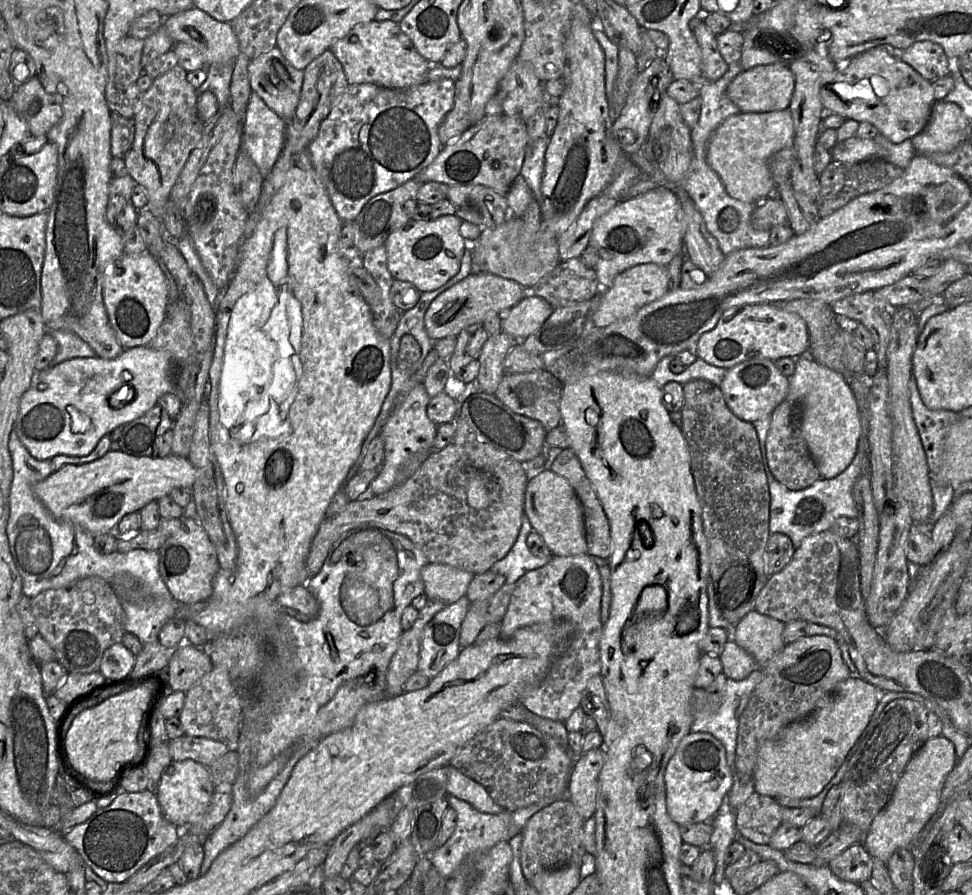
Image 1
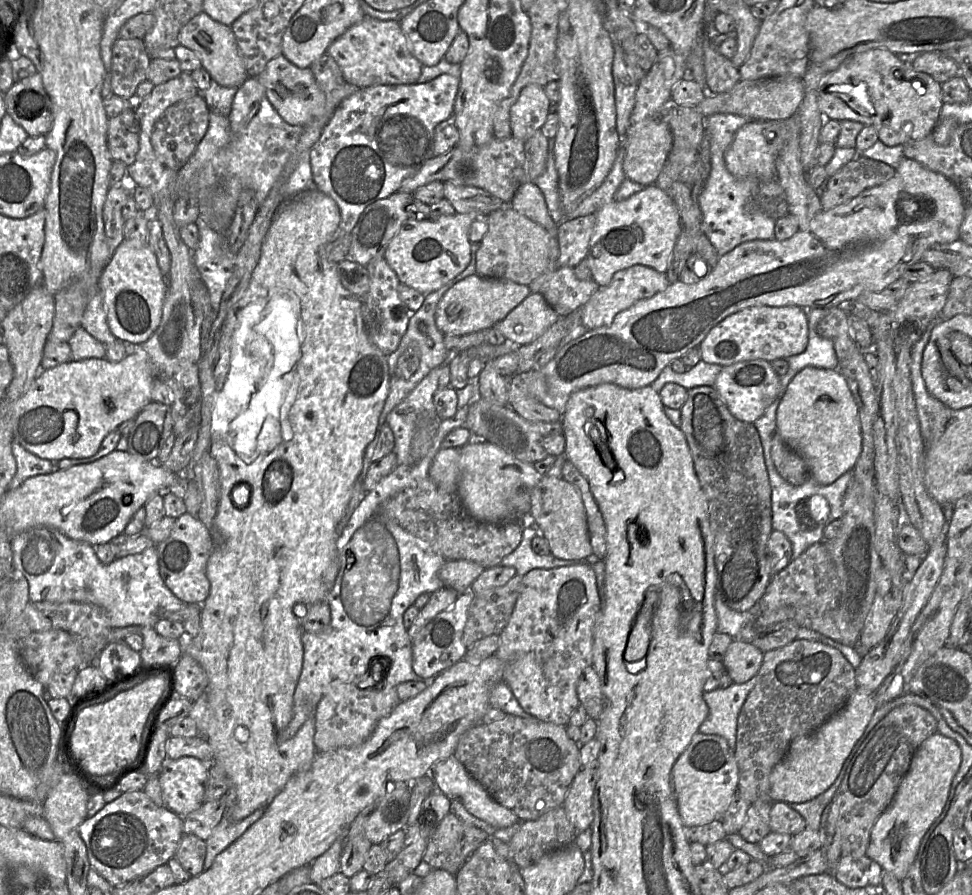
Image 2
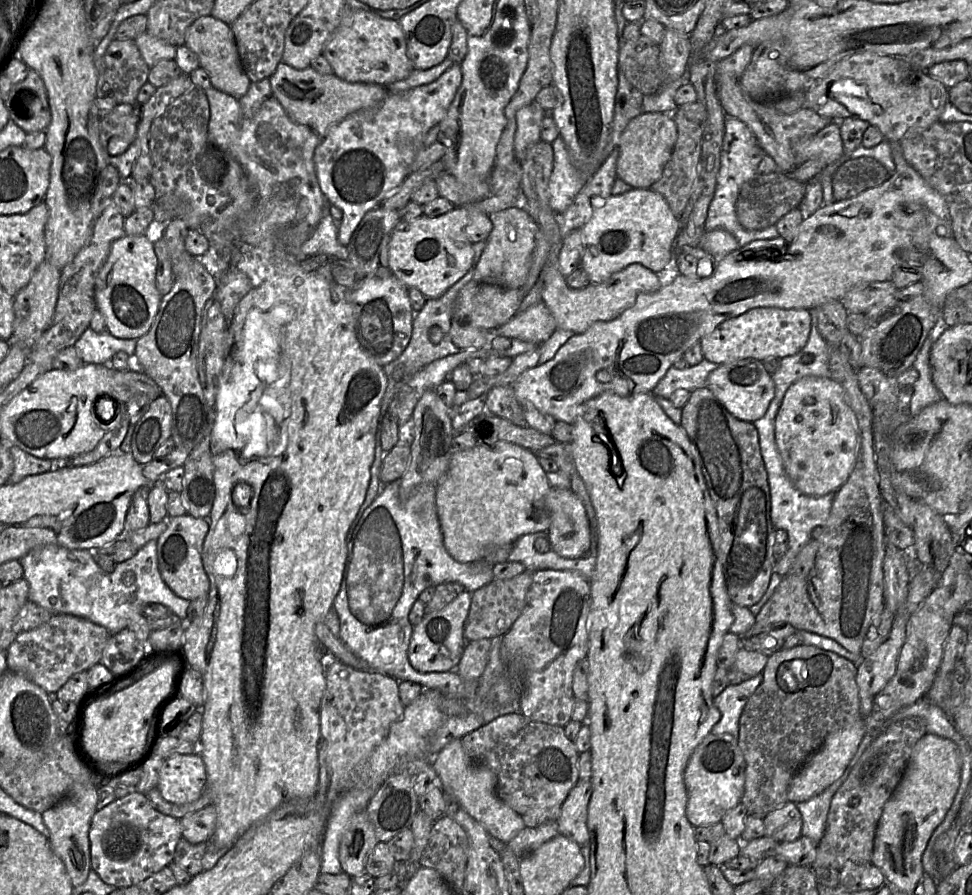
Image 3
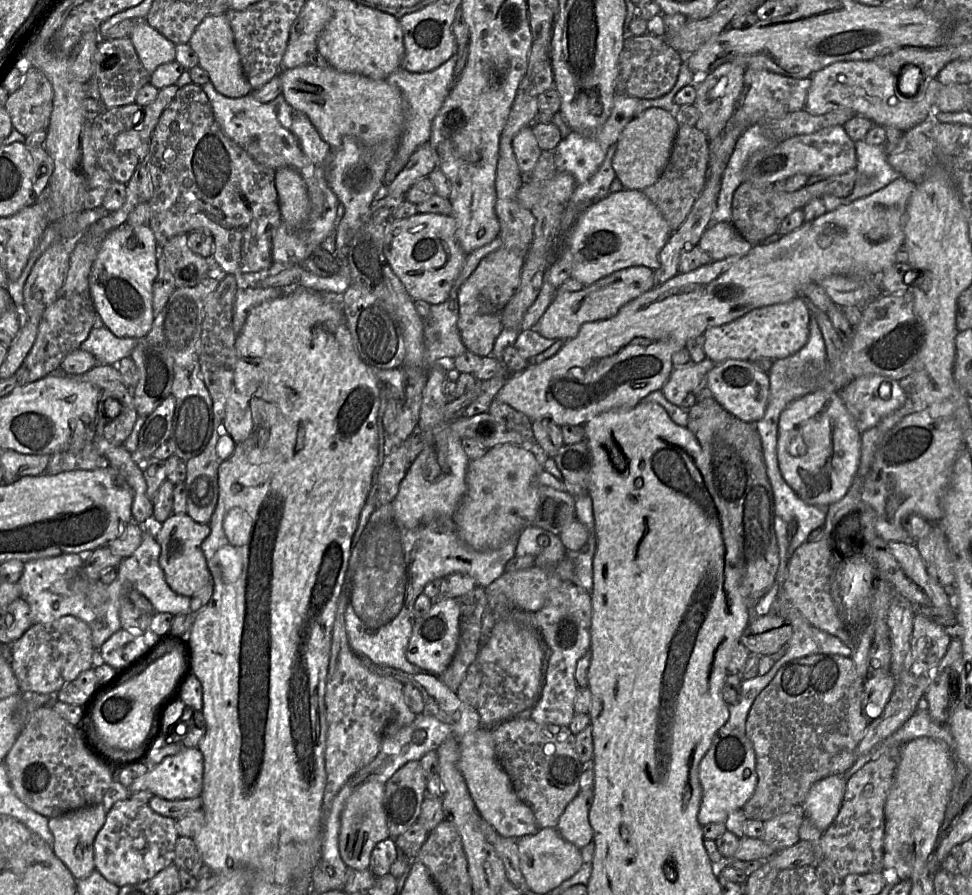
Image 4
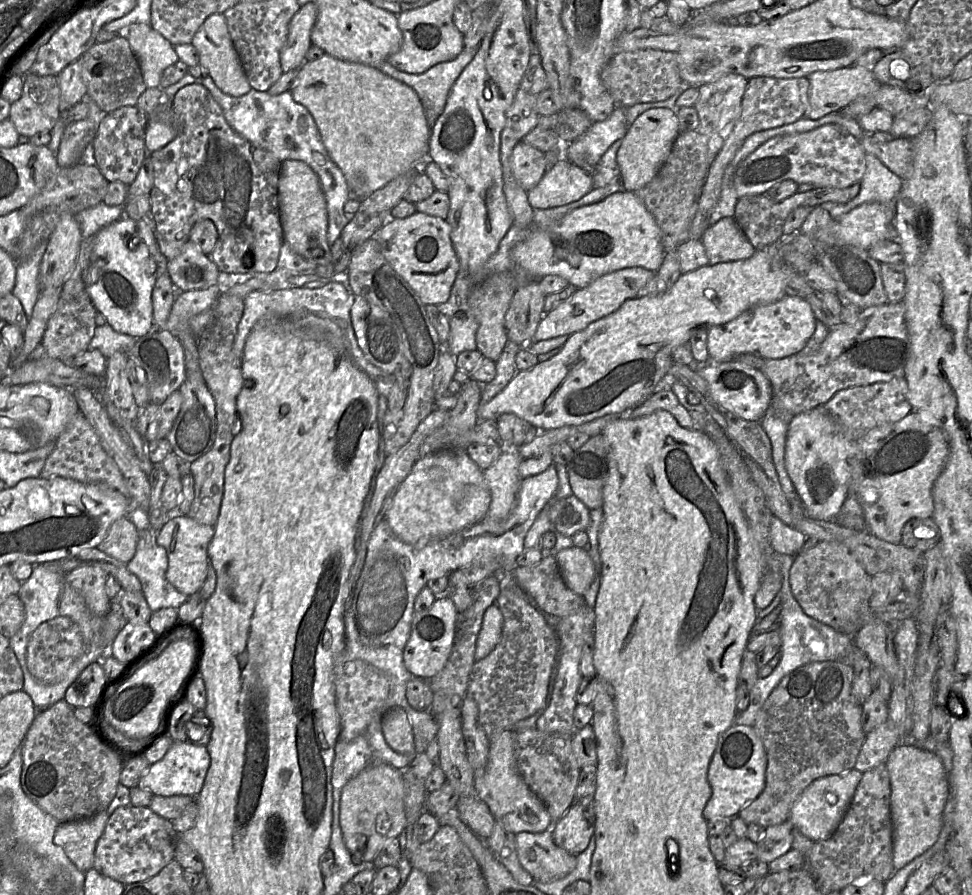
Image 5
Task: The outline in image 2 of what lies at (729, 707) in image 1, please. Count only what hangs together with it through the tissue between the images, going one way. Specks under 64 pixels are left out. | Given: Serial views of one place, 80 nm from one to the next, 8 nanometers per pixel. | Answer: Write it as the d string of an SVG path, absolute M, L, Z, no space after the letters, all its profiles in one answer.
M755 675L745 683L734 683L727 688L704 691L703 698L709 713L698 732L723 737L735 751L738 716L748 694L757 683L758 676Z

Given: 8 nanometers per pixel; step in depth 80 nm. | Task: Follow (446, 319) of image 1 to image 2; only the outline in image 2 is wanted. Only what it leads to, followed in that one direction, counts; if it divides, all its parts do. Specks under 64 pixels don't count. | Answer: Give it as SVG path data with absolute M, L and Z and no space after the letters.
M475 273L448 289L440 299L436 312L436 327L444 334L463 336L486 330L504 319L531 294L530 287L510 280L486 278Z

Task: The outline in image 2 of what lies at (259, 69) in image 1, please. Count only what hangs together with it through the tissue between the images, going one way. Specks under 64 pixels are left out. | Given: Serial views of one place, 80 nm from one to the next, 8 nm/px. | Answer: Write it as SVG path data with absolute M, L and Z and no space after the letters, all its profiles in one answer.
M280 54L266 64L257 79L264 86L265 95L274 109L288 124L305 126L318 115L323 114L326 94L316 83L310 67L300 69Z

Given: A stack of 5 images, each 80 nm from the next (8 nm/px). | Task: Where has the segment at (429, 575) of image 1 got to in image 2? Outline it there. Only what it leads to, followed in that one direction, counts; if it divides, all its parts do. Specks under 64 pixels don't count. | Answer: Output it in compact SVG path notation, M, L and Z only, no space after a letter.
M448 560L438 571L438 577L444 587L457 593L469 591L472 583L486 569L480 564L468 560Z

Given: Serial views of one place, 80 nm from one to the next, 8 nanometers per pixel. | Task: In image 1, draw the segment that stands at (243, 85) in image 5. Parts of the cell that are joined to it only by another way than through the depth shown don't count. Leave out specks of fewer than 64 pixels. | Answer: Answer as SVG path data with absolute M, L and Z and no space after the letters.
M196 7L165 17L162 27L174 43L183 42L199 51L207 66L232 64L240 52L232 24L220 22Z

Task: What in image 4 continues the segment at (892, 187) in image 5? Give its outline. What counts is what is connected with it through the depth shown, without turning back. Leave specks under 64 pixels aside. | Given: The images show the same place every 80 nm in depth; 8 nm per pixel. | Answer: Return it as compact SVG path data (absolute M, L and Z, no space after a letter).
M865 139L855 143L857 178L852 193L844 198L826 194L822 197L827 211L877 192L900 175L887 160L887 146L871 145Z

